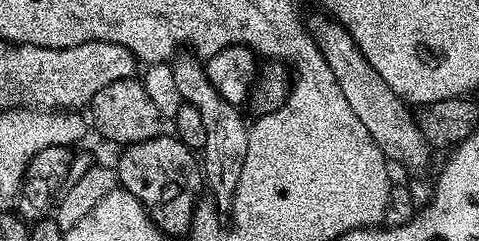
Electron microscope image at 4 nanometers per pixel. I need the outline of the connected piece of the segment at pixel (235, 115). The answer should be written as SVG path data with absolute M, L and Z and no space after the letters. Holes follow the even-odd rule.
M198 58L174 60L174 90L181 93L183 102L193 105L201 113L202 124L205 125L205 143L201 150L201 170L206 190L211 190L215 203L223 209L230 208L235 200L237 181L241 177L241 169L245 165L245 153L249 145L249 128L245 120L239 116L239 107L225 101L219 96L211 83L204 64ZM199 62L199 63L198 63Z

